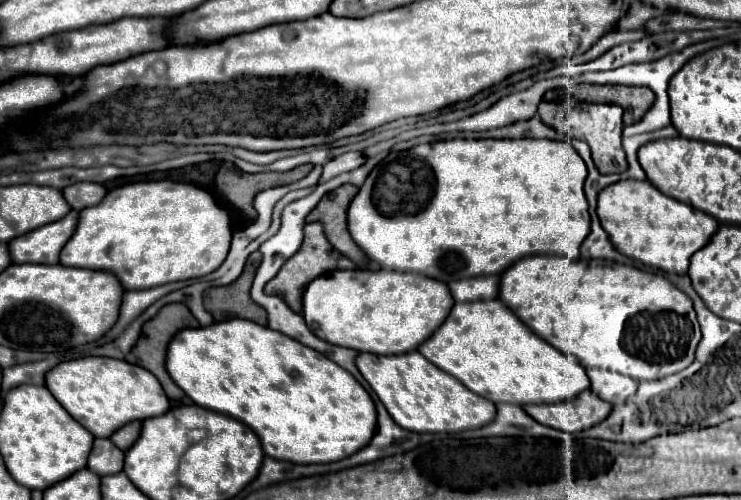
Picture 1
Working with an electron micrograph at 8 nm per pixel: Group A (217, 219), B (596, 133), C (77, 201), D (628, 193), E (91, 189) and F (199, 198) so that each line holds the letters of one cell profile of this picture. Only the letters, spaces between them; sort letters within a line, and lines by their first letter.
A F
B
C E
D

